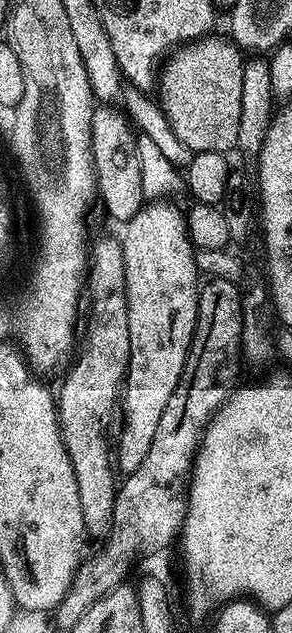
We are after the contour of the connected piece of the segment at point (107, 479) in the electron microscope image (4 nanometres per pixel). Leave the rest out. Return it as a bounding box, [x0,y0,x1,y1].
[57,237,130,541]

